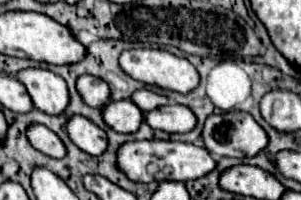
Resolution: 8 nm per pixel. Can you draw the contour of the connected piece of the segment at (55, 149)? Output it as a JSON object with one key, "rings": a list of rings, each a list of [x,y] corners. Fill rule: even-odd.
{"rings":[[[32,125],[30,129],[28,129],[28,139],[30,139],[30,143],[38,149],[38,151],[42,151],[44,155],[48,155],[48,157],[54,157],[54,159],[62,159],[62,157],[66,157],[66,145],[62,143],[62,139],[54,133],[54,131],[50,131],[50,129],[46,129],[44,125]]]}

